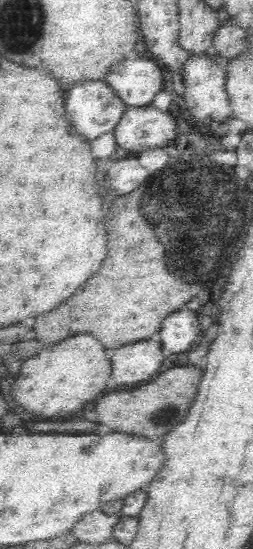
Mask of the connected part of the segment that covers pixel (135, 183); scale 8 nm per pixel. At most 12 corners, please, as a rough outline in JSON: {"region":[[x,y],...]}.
{"region":[[137,156],[121,157],[106,172],[118,196],[134,192],[148,176]]}

